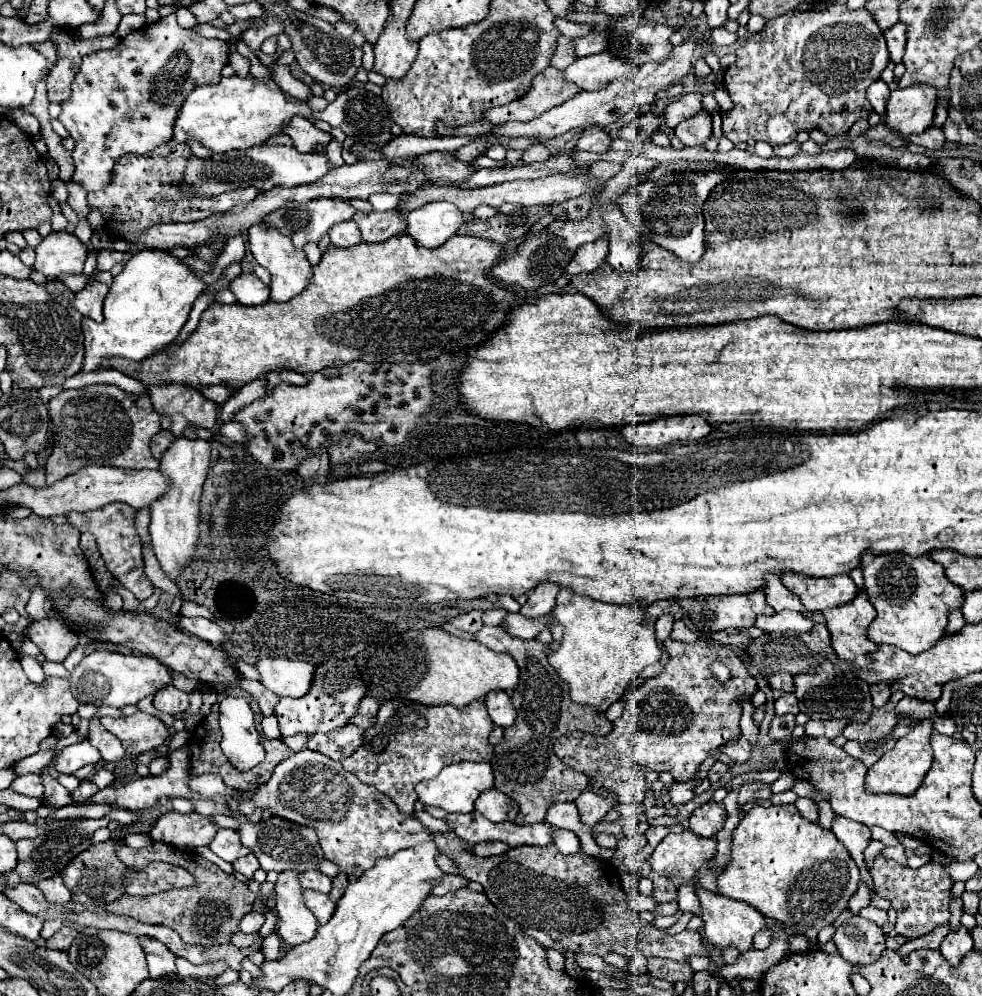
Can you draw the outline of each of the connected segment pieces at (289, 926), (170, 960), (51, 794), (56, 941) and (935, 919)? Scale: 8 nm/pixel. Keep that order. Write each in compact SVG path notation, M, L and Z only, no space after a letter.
M282 871L278 875L276 911L278 911L276 931L288 945L294 947L314 937L318 923L302 899L302 887L296 871Z
M138 937L140 947L146 953L146 963L152 979L164 977L164 975L176 975L176 957L168 951L168 947L152 937Z
M46 767L40 771L40 777L42 777L42 783L46 787L44 791L44 797L42 797L42 805L46 807L66 807L66 805L76 805L76 801L72 799L72 795L68 793L68 789L64 789L56 777L52 777Z
M64 925L58 933L54 933L54 935L48 939L46 947L48 947L48 949L68 951L68 947L70 947L70 943L72 943L74 939L76 939L76 929L70 927L70 925Z
M878 855L874 859L870 875L874 881L876 893L880 897L888 899L892 903L892 907L898 911L898 923L896 923L898 935L904 935L906 939L916 939L916 937L930 933L938 925L944 925L950 921L948 903L950 903L950 891L952 891L954 881L944 871L942 863L932 861L932 865L928 865L928 867L910 869L906 865L900 865L892 859Z

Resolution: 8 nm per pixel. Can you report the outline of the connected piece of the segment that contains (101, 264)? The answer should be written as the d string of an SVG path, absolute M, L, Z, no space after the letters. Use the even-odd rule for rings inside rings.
M101 251L97 256L97 267L93 275L103 271L110 271L110 269L121 261L129 261L134 254L132 252L120 251Z

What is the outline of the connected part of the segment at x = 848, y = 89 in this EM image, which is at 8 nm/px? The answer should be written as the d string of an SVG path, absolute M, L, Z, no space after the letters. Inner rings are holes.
M830 3L826 9L822 11L796 11L796 9L790 9L786 11L784 15L776 17L776 19L770 19L766 21L764 29L756 35L752 35L746 45L742 45L738 51L736 51L736 63L730 65L726 71L724 71L724 87L726 91L730 93L732 101L734 101L734 109L732 111L722 111L722 133L724 137L728 137L734 145L738 145L740 141L748 141L748 139L756 139L756 141L766 141L770 143L772 147L774 145L784 145L784 143L790 143L796 139L796 135L800 131L812 131L812 129L822 129L824 133L828 135L846 135L850 131L850 127L858 121L858 119L868 119L868 115L872 113L872 105L870 101L866 99L866 89L868 85L872 85L874 81L880 79L880 73L886 69L888 65L888 49L886 49L886 39L880 31L880 27L872 21L872 15L866 11L866 9L856 9L856 11L850 11L846 5L838 5L838 3Z

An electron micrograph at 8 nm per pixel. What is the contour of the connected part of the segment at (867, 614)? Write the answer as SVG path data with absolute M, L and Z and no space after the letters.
M864 589L848 605L832 607L822 611L828 621L828 631L832 639L834 653L852 663L854 669L866 671L870 667L870 653L876 651L876 645L866 637L868 625L876 615L876 609L864 595Z

